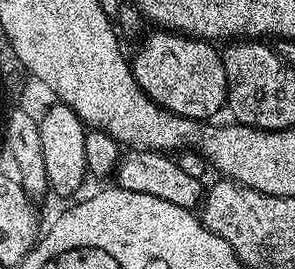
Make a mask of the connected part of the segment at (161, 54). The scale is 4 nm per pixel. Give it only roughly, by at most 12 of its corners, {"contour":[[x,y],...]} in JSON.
{"contour":[[155,30],[129,63],[159,107],[210,121],[227,107],[220,49]]}

